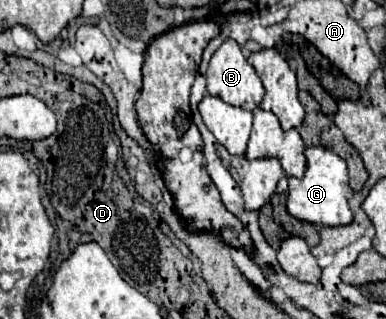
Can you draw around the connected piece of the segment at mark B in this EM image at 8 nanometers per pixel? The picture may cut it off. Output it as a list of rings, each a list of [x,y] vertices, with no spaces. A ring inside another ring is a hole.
[[[226,39],[218,47],[218,51],[212,55],[206,79],[208,79],[208,93],[210,95],[220,97],[222,101],[226,101],[230,105],[238,105],[238,107],[248,109],[248,111],[254,111],[264,97],[264,85],[262,85],[256,69],[246,61],[240,45],[234,39]]]

